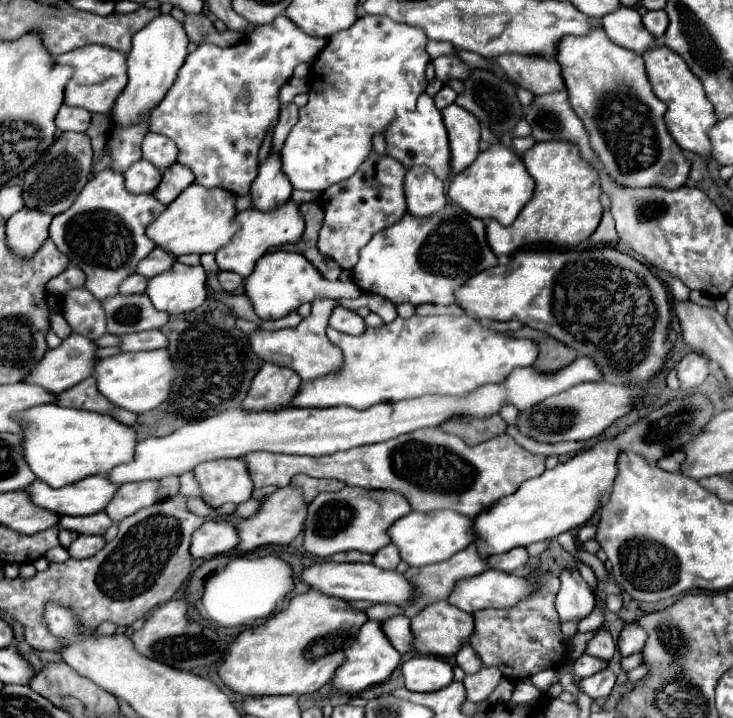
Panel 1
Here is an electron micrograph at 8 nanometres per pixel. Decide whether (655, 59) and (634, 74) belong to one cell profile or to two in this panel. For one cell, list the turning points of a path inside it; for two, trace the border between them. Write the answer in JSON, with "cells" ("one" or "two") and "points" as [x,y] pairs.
{"cells":"two","points":[[642,55],[652,90],[667,107],[664,118],[669,135],[672,135],[672,138],[677,142]]}

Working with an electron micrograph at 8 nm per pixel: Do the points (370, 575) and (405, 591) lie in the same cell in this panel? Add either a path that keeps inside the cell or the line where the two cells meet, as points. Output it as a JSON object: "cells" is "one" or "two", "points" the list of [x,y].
{"cells":"one","points":[[387,585]]}

